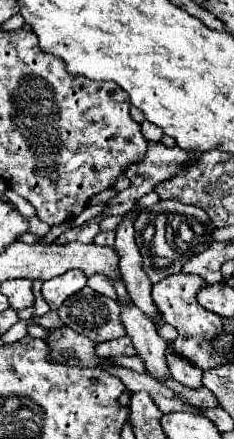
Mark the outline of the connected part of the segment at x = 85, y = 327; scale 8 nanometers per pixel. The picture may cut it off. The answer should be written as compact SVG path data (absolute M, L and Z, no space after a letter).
M89 286L67 298L57 314L65 326L93 338L97 344L125 336L117 300L97 294Z

